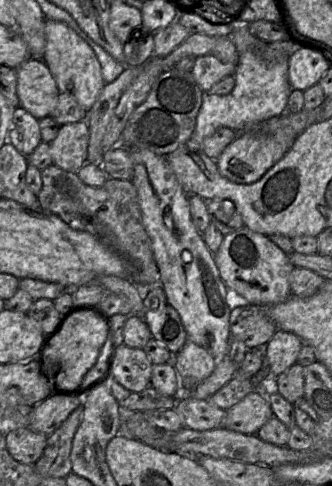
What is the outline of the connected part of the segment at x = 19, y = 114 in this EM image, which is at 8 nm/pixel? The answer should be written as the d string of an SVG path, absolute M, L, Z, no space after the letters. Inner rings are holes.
M22 107L14 108L7 141L28 157L42 141L39 120Z

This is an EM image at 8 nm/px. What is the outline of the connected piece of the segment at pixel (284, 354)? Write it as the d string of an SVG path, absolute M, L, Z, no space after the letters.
M278 329L266 344L266 361L276 378L297 363L304 342L294 333Z

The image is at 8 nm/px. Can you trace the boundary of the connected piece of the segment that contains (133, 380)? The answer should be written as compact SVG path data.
M125 344L113 346L109 381L116 381L130 392L142 392L150 386L152 362L143 349Z

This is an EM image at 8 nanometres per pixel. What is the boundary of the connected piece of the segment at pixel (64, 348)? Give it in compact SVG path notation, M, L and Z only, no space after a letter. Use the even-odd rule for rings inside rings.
M79 311L71 315L62 330L50 341L42 355L43 367L54 383L51 386L58 392L72 392L82 381L83 376L96 363L100 351L108 339L104 321L91 311Z

